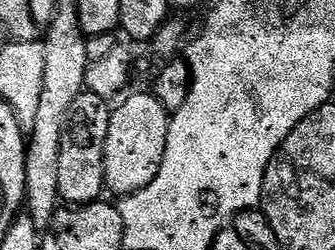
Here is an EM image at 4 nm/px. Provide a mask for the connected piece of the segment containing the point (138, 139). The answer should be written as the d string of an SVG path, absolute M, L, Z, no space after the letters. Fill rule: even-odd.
M152 92L132 94L122 97L112 107L111 128L107 128L105 188L110 195L128 196L147 188L147 184L151 184L151 180L159 176L167 148L170 111L159 104Z

